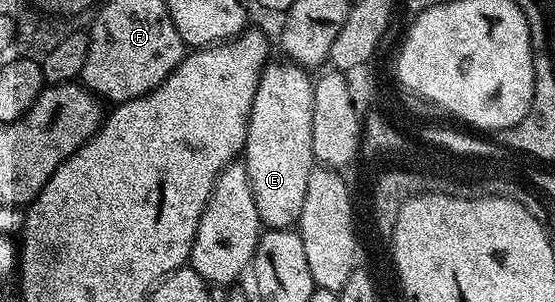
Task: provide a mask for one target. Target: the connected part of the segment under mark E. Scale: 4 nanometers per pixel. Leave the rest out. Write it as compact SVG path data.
M281 60L282 62L271 61L262 70L260 76L260 84L256 88L256 96L252 100L252 112L250 113L250 123L248 124L248 132L246 133L246 149L244 151L244 161L246 163L246 171L248 172L248 180L252 184L252 200L256 200L256 212L260 216L263 227L271 230L288 230L297 223L298 218L302 215L304 208L304 192L308 192L308 176L314 171L315 160L312 152L312 118L313 118L313 96L314 85L312 78L309 78L307 67L297 66L295 62L289 60Z

